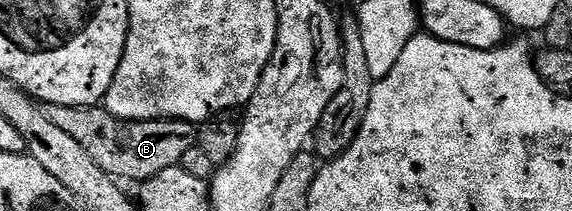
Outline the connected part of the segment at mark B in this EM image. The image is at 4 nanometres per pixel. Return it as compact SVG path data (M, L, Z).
M43 103L40 110L44 117L48 117L48 121L52 121L52 125L58 126L63 133L69 133L92 157L92 161L96 161L96 165L104 169L104 173L113 175L119 181L151 179L156 177L156 173L164 173L164 169L179 166L184 153L198 142L198 127L193 123L184 122L183 119L149 119L143 123L128 123L108 113L102 105L73 107Z

